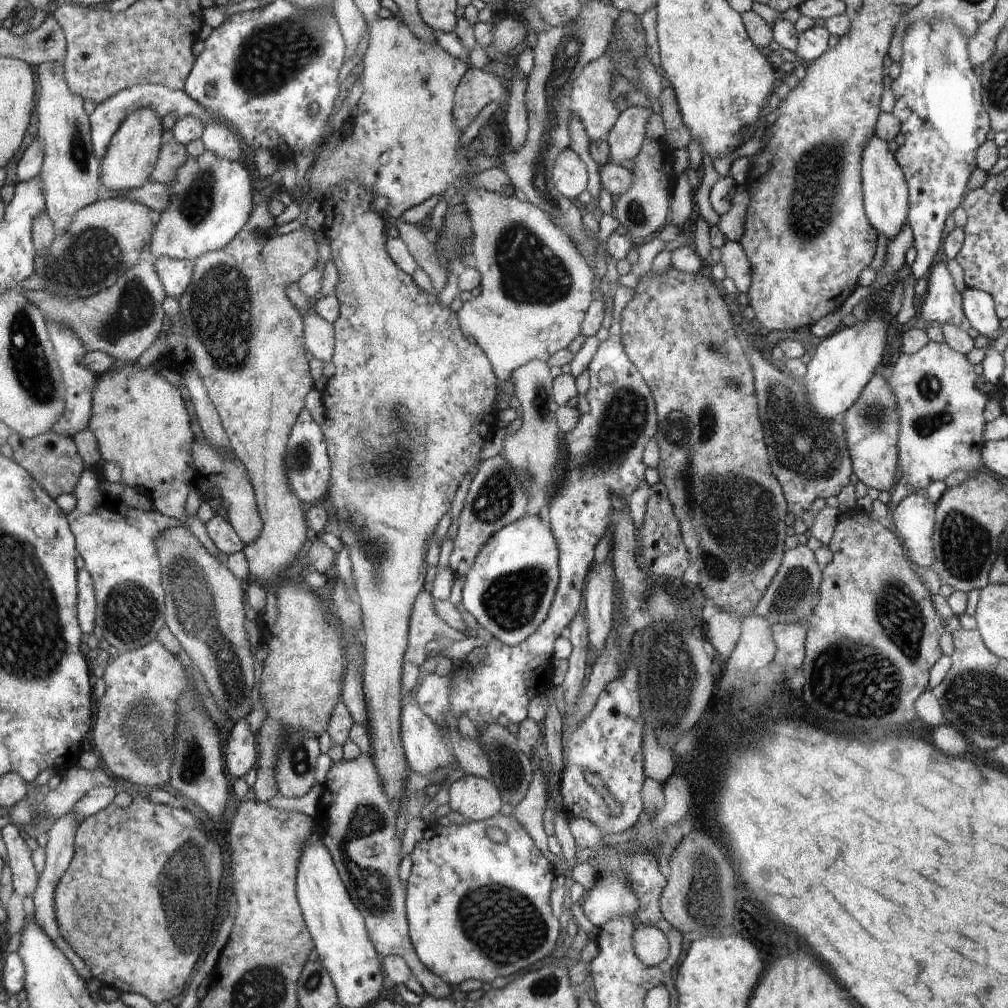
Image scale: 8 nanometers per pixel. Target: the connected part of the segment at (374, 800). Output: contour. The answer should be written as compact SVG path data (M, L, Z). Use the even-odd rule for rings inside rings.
M361 753L350 761L332 764L322 785L314 822L320 826L321 841L330 853L353 904L364 917L372 944L382 956L401 956L428 995L449 998L453 986L425 968L409 937L406 888L398 878L401 840L396 838L397 812L384 794L371 755Z

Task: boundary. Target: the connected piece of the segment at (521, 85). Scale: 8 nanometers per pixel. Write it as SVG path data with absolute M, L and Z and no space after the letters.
M526 77L511 79L510 98L506 110L506 127L513 152L517 153L523 146L529 129L527 110L525 109Z

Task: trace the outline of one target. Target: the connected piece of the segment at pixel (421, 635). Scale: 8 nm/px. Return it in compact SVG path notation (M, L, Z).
M425 589L419 593L416 597L416 602L412 605L411 613L409 614L409 627L408 627L408 648L405 650L404 660L405 662L411 662L413 665L416 665L416 668L420 671L422 670L422 664L426 662L426 644L430 642L430 640L434 640L438 635L446 637L448 639L452 639L453 641L466 639L467 636L464 636L461 631L454 630L452 626L448 626L438 615L434 612L432 601L431 601L430 591L426 591Z

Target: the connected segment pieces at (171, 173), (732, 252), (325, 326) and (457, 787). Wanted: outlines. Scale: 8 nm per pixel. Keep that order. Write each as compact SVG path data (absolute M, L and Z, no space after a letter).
M173 138L170 142L161 146L150 180L170 185L175 181L178 169L188 159L187 150Z
M728 241L721 246L721 250L720 260L724 265L726 276L734 280L738 293L747 293L753 283L753 274L750 261L742 245L740 242Z
M311 312L303 320L305 345L309 356L330 362L335 351L335 330L331 323Z
M464 775L450 784L448 806L470 821L485 821L500 812L503 802L490 778Z

